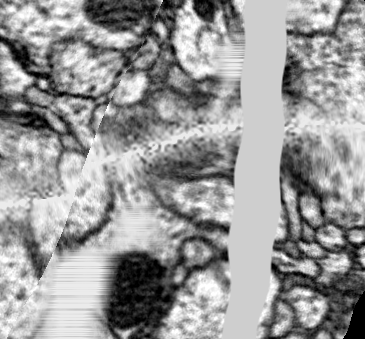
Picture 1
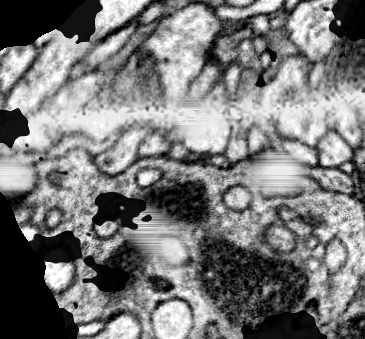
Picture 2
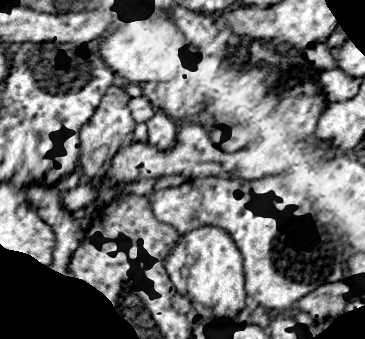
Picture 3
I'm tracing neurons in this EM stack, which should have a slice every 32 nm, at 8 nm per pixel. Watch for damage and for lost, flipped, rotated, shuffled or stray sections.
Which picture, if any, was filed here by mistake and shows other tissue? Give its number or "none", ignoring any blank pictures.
2

